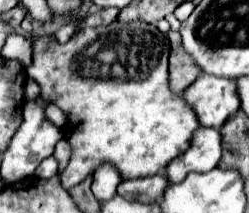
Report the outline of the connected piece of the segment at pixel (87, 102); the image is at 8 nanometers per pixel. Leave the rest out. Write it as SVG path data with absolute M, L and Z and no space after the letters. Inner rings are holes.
M114 21L110 25L88 27L82 33L74 35L68 43L58 45L48 37L34 41L34 61L26 69L28 77L32 77L40 89L42 99L56 103L62 111L68 113L68 129L64 129L64 137L72 145L72 159L64 173L60 173L60 181L64 189L72 189L86 179L86 175L94 173L98 163L110 161L118 167L124 179L146 177L162 173L172 159L182 155L190 149L192 137L200 127L198 115L194 109L182 99L180 93L174 93L168 83L168 53L170 43L164 33L160 33L154 25L134 21L134 23L120 23ZM118 51L132 51L132 73L126 71L126 79L114 77L112 63L104 59L104 53L118 53Z

